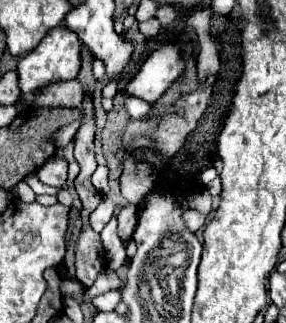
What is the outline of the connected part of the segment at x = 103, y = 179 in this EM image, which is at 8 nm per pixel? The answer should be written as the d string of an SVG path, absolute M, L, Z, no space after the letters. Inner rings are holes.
M97 166L95 174L93 174L93 186L101 192L101 194L107 194L109 192L109 186L107 186L107 166Z

